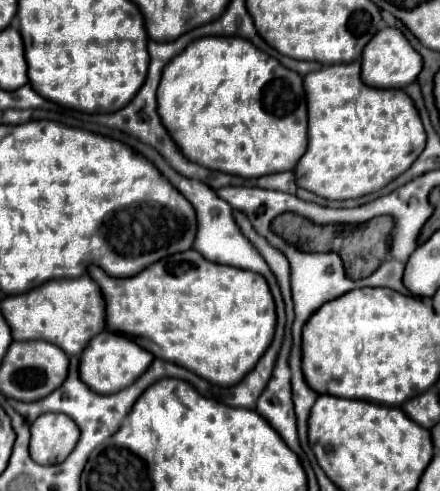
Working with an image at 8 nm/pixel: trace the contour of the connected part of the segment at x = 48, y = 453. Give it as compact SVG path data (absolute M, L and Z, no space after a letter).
M44 413L32 423L30 457L40 465L62 463L78 443L80 429L64 413Z

